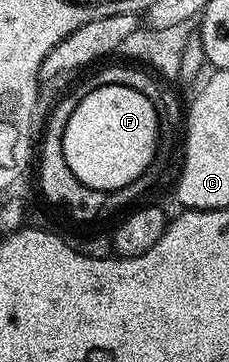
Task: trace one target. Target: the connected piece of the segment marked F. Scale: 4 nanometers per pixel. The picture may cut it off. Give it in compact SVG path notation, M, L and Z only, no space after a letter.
M104 85L88 92L67 119L63 155L79 183L98 191L118 191L152 166L158 142L157 107L130 85Z

